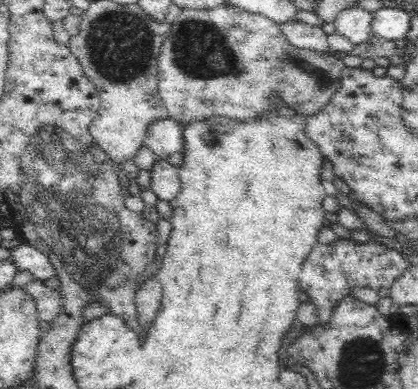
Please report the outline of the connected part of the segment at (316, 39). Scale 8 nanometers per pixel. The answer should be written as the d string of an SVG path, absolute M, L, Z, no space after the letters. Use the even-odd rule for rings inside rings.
M284 22L280 25L284 37L291 46L299 49L310 49L324 53L334 53L329 48L327 34L318 26L310 26L304 22Z

